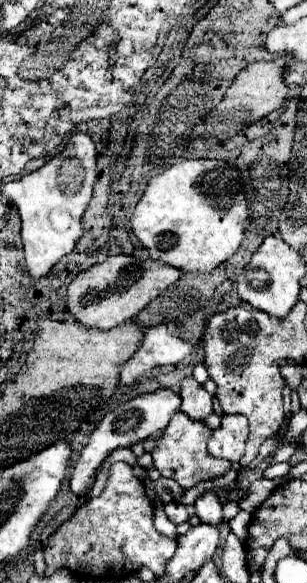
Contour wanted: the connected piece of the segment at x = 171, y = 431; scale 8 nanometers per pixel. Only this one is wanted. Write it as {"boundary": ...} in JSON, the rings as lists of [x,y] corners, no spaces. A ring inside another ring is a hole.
{"boundary":[[[178,411],[172,417],[172,421],[168,423],[164,435],[158,439],[156,449],[152,451],[154,467],[162,473],[162,477],[174,479],[184,489],[190,489],[190,487],[194,487],[200,481],[208,481],[208,479],[216,479],[216,477],[226,475],[230,471],[230,461],[216,459],[216,457],[212,457],[208,453],[206,443],[208,443],[210,437],[212,437],[212,429],[208,429],[206,423],[192,421],[182,411]]]}

